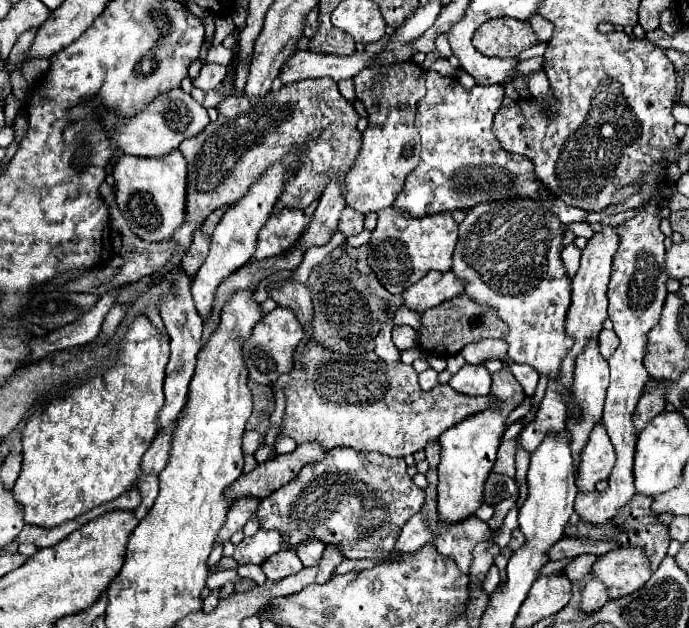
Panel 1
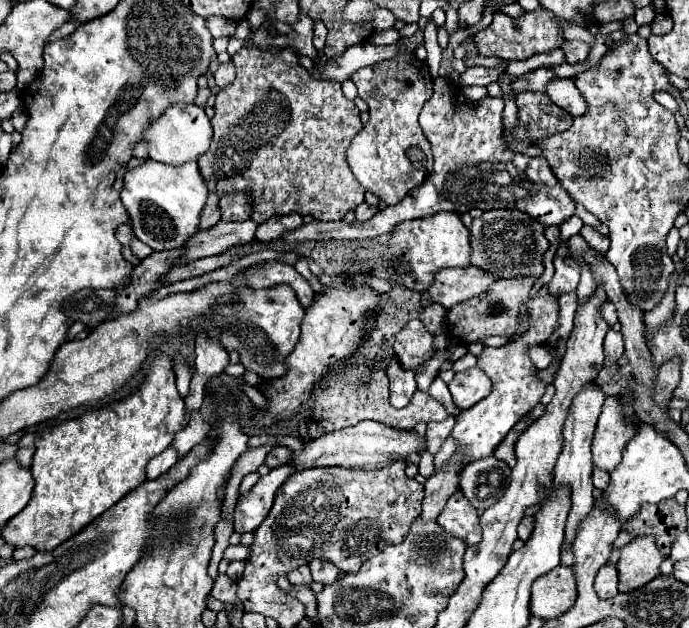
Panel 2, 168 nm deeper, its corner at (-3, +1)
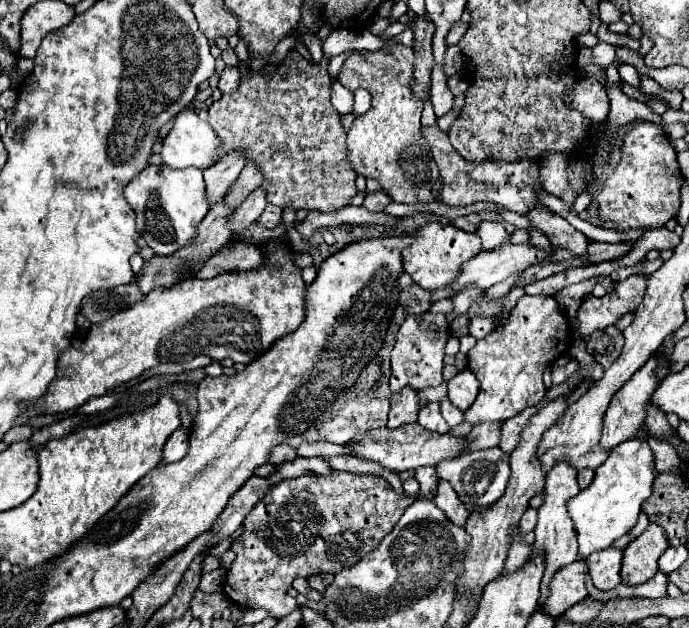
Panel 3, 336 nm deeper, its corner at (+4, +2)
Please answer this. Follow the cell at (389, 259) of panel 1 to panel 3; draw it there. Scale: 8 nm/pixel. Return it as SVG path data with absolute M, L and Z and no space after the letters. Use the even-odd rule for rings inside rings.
M429 222L417 230L417 238L413 240L413 244L403 250L403 268L413 278L415 284L433 292L449 286L459 276L463 262L479 254L479 250L481 250L481 238L477 234L463 232L453 224Z

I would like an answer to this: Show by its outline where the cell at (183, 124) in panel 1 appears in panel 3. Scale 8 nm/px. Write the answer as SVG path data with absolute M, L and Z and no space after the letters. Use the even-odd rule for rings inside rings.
M185 108L175 116L173 128L169 130L161 158L163 164L171 168L209 168L221 148L219 138L213 134L213 128L203 122L197 112Z

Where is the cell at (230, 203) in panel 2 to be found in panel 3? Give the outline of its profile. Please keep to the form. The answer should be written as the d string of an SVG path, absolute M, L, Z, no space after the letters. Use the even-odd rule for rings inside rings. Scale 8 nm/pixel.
M251 162L245 164L245 168L243 168L243 172L239 174L237 182L229 188L229 192L227 192L227 196L225 196L227 206L239 208L241 202L243 202L257 186L261 186L261 182L263 182L263 174L259 174L259 168L257 168L257 166L251 166Z

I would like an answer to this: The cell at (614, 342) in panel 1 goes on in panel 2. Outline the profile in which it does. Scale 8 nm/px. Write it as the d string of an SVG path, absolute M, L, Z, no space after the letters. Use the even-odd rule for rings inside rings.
M608 331L606 339L604 339L604 367L610 367L612 363L616 363L624 353L624 341L622 341L622 333L616 331Z

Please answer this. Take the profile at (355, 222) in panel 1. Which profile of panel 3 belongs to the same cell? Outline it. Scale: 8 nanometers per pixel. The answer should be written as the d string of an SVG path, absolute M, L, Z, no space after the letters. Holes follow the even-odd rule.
M379 190L379 192L371 192L365 196L365 202L363 206L371 212L381 212L387 204L391 204L391 196L385 192L385 190Z

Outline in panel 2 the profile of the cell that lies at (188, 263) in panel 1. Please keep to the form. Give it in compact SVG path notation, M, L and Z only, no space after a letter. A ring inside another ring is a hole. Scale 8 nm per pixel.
M212 191L212 193L208 195L208 201L206 201L206 205L204 205L204 209L202 209L202 215L200 215L200 223L198 223L198 229L200 229L200 231L206 231L206 229L214 227L214 223L220 221L218 201L220 201L220 197L216 195L216 191Z

